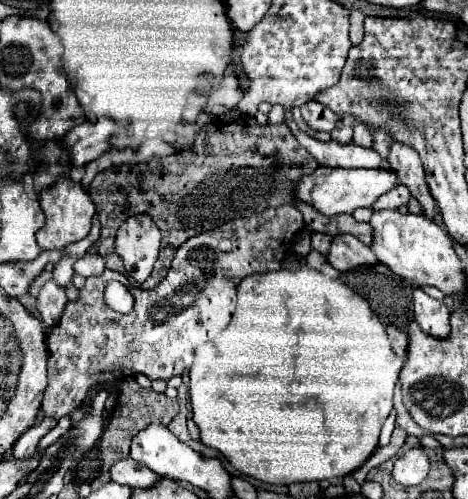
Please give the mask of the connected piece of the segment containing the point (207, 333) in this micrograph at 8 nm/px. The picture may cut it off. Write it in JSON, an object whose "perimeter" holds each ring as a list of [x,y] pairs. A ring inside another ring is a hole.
{"perimeter":[[[295,206],[269,208],[263,214],[231,220],[221,224],[215,230],[189,238],[185,244],[175,248],[175,258],[171,262],[167,276],[153,290],[133,288],[129,286],[127,276],[113,270],[105,270],[101,276],[87,278],[85,286],[81,288],[79,300],[69,302],[65,306],[61,322],[49,332],[49,338],[47,338],[49,384],[41,400],[41,414],[51,416],[55,420],[67,416],[71,410],[83,404],[91,386],[113,380],[117,378],[117,374],[133,376],[141,372],[149,376],[151,380],[153,378],[169,380],[171,376],[179,376],[185,370],[189,370],[195,358],[195,348],[213,340],[229,324],[229,318],[233,316],[233,310],[235,310],[235,300],[237,300],[235,288],[239,286],[239,282],[249,274],[279,270],[291,238],[295,238],[303,228],[305,228],[303,216]],[[109,280],[119,280],[131,290],[135,298],[135,308],[131,314],[127,316],[117,314],[103,302],[103,290]]]}

